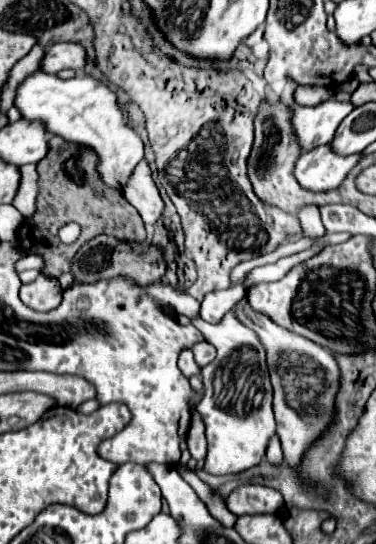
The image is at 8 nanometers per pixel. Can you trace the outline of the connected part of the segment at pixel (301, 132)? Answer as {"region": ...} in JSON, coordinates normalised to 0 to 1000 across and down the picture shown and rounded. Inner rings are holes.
{"region":[[[766,145],[750,171],[750,189],[777,204],[777,233],[793,256],[793,267],[803,278],[824,278],[851,267],[872,267],[888,252],[894,233],[910,226],[910,219],[941,200],[941,193],[904,189],[888,178],[840,193],[840,197],[809,197],[782,186],[779,169],[790,154]]]}

